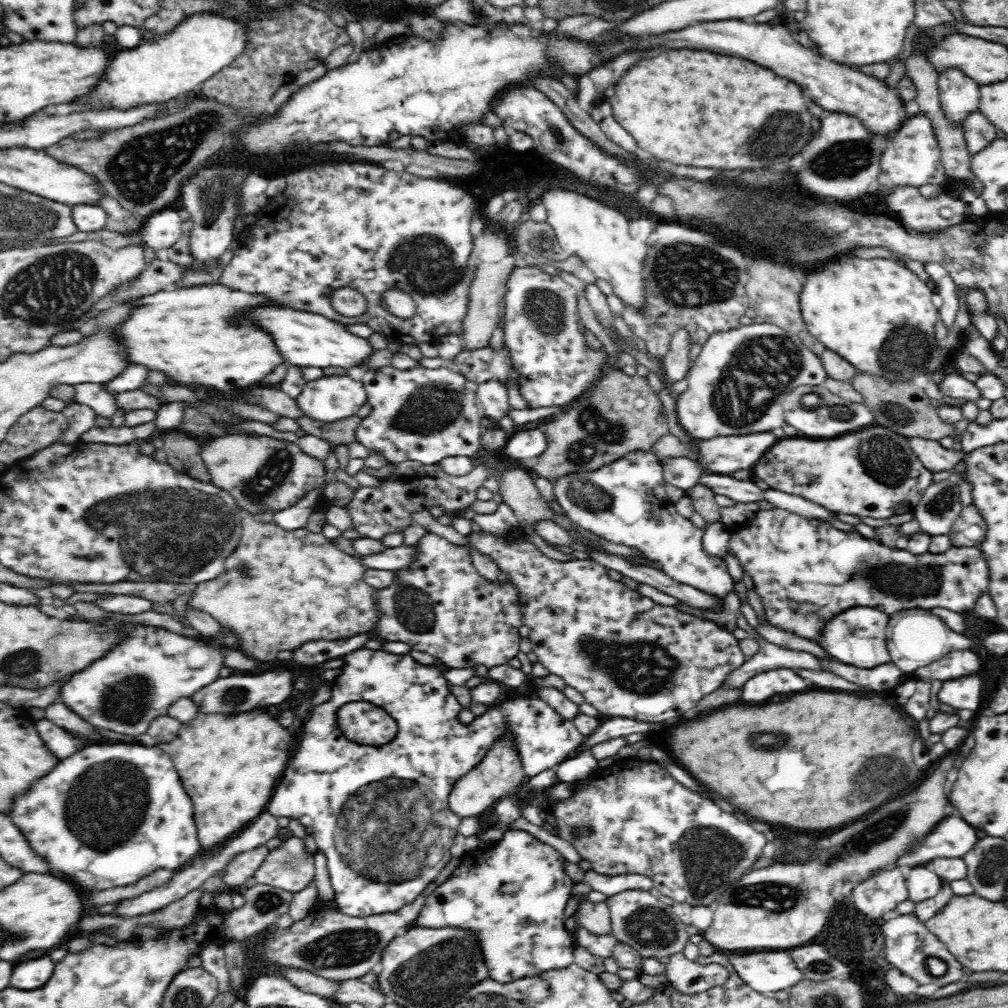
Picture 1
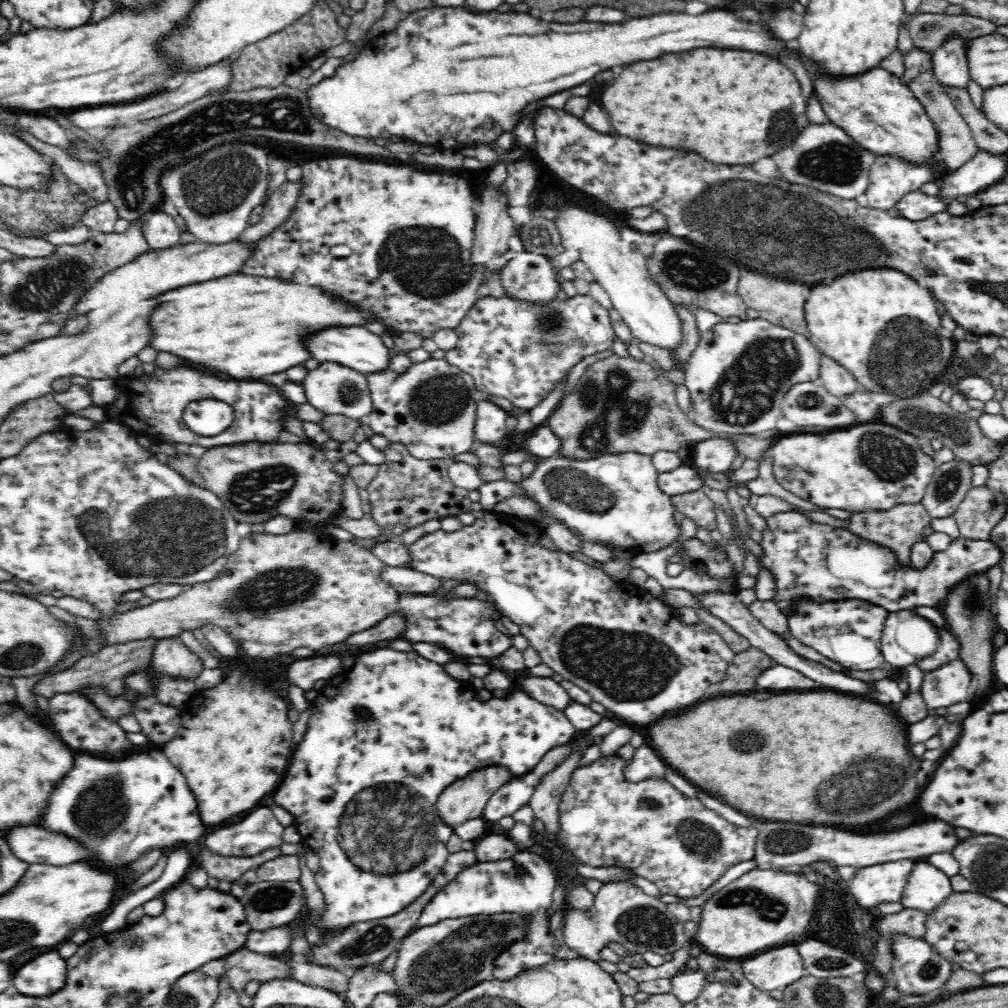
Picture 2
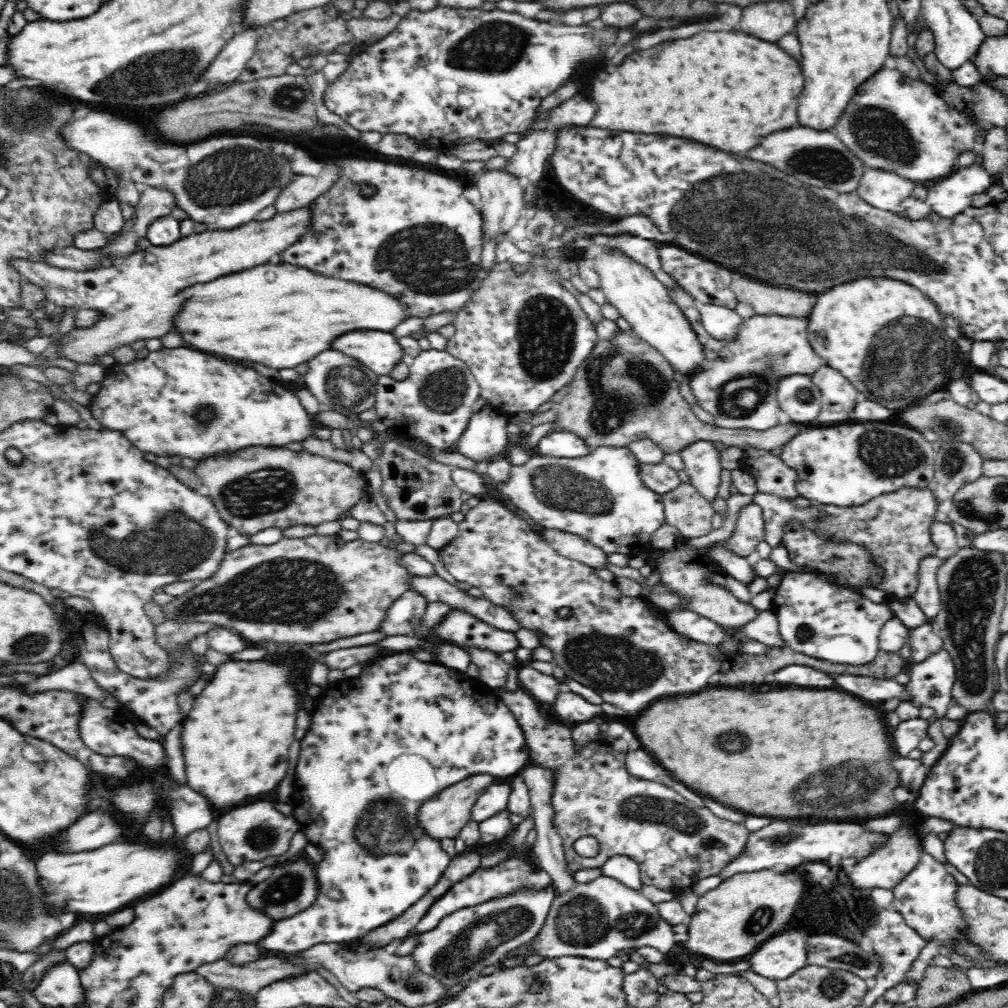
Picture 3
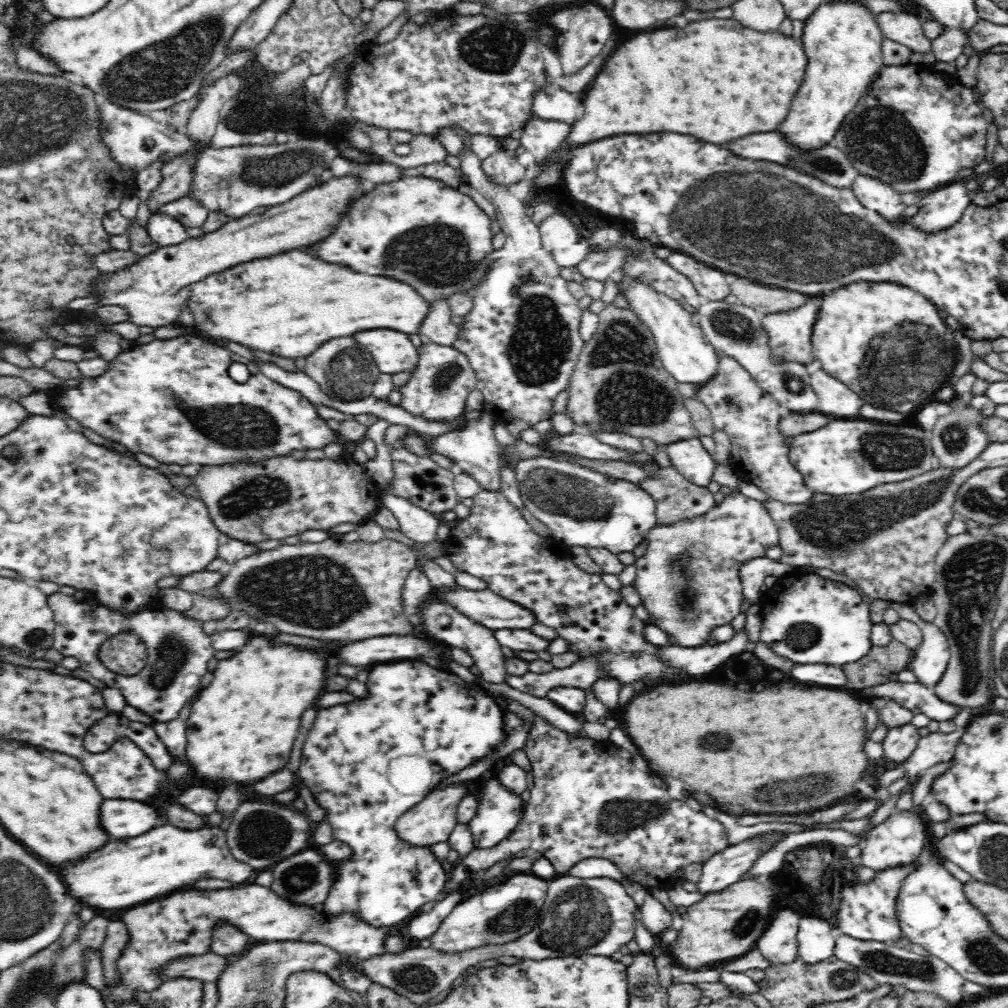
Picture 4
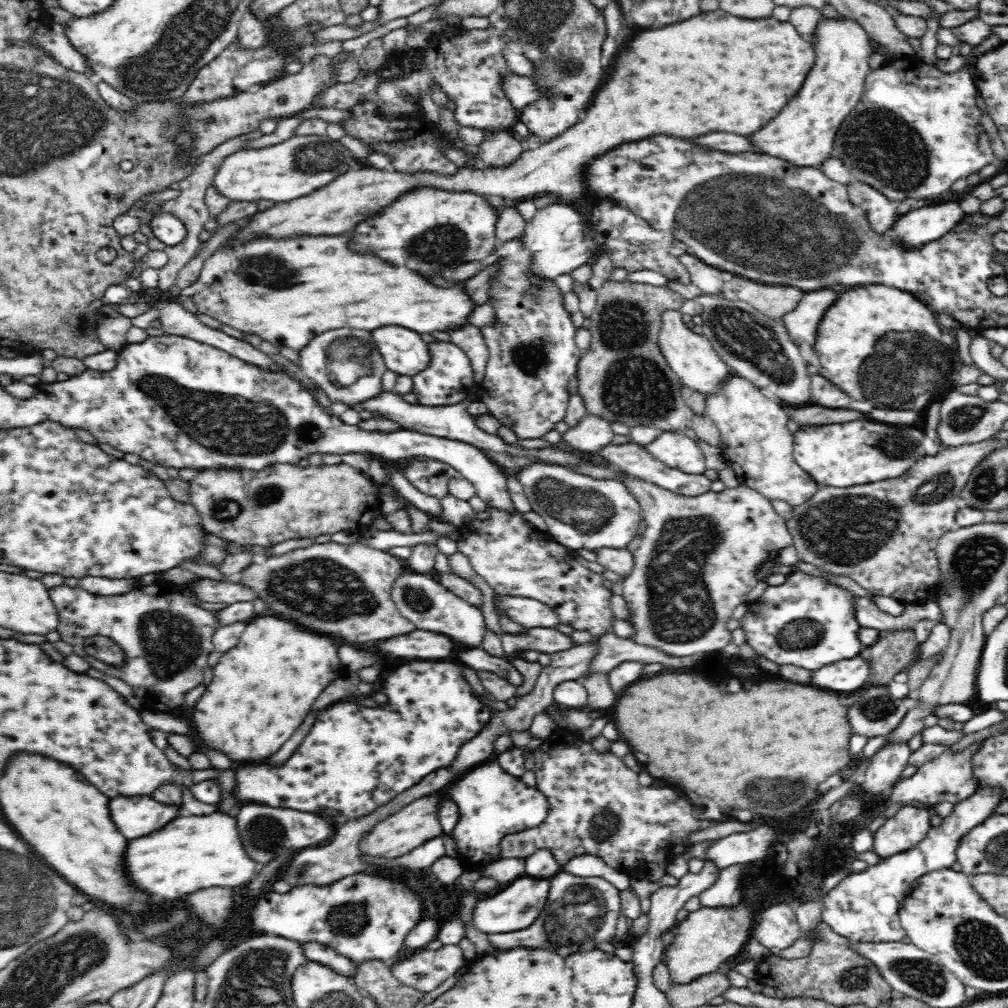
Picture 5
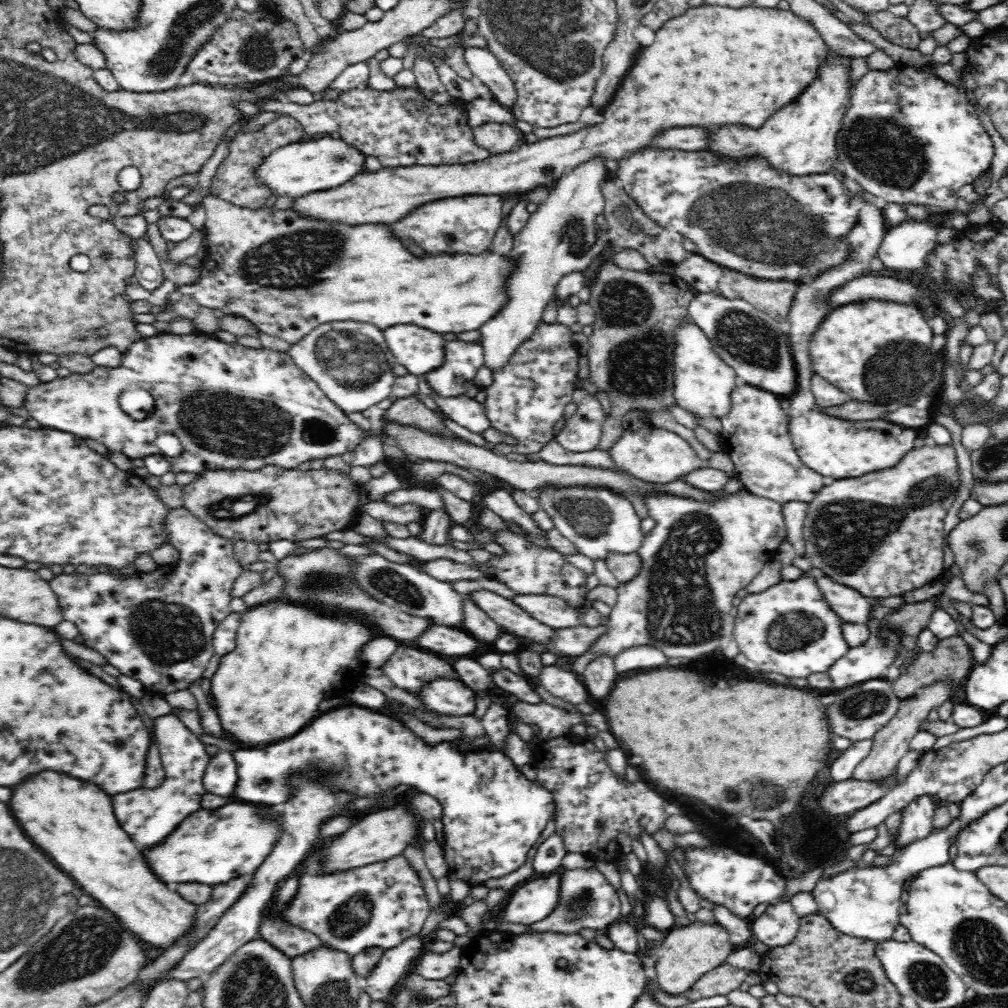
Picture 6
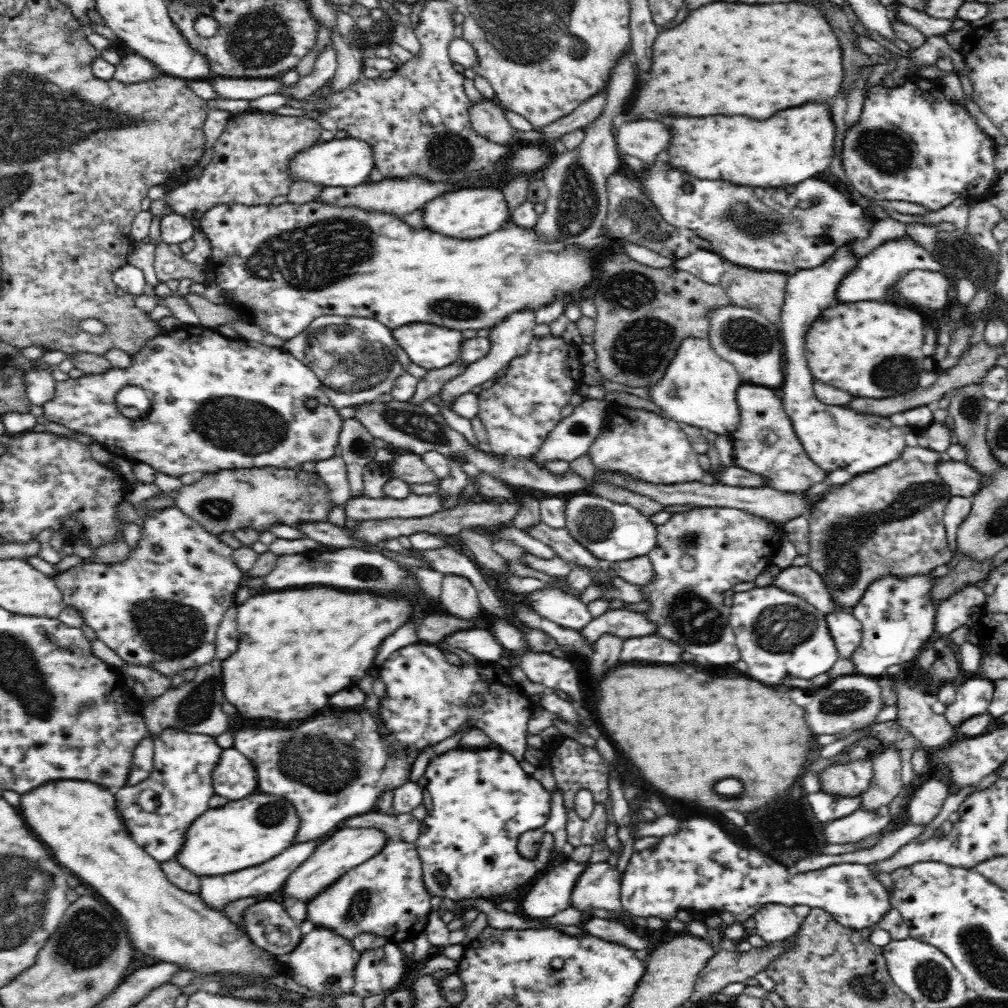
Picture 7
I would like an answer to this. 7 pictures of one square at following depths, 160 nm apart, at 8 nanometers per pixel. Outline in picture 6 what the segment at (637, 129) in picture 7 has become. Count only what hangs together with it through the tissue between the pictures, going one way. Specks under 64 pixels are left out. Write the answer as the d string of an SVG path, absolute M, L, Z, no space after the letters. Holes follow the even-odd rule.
M672 128L672 130L666 130L664 134L658 133L650 144L656 148L676 148L683 151L698 151L706 150L710 146L710 140L708 140L708 132L704 128Z

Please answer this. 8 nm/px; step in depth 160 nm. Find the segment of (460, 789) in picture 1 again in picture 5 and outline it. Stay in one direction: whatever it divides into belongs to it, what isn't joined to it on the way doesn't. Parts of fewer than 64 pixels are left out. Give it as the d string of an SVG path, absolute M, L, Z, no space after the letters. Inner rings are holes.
M438 794L419 798L386 820L374 825L374 828L371 828L369 833L366 833L359 842L360 854L376 856L376 858L396 858L410 853L411 850L428 842L428 840L441 837L444 832L439 819L439 806L443 798Z

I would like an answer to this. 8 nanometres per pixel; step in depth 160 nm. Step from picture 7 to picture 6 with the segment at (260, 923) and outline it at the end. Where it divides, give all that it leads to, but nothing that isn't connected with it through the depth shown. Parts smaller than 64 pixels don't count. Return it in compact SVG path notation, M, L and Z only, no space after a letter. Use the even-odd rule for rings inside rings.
M264 918L260 924L258 937L270 942L290 959L328 947L315 934L291 926L281 918Z

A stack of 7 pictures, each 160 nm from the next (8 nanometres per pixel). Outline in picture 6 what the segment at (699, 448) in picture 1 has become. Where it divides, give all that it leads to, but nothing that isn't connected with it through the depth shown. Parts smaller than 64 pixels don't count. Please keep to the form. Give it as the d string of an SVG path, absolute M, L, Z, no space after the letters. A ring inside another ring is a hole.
M653 425L644 426L638 432L625 431L620 441L608 452L620 468L649 484L669 484L704 466L702 459L684 438Z

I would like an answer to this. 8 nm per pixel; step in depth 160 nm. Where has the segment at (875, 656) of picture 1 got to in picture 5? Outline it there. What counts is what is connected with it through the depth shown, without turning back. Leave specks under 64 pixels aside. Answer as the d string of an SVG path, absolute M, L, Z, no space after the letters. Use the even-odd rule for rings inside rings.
M796 570L787 573L783 584L769 586L760 598L748 603L749 609L740 623L746 632L748 644L757 654L765 656L768 660L774 660L776 664L796 664L808 670L816 670L826 664L860 655L864 646L858 638L861 624L855 613L857 598L858 596L851 590L832 584L821 576Z

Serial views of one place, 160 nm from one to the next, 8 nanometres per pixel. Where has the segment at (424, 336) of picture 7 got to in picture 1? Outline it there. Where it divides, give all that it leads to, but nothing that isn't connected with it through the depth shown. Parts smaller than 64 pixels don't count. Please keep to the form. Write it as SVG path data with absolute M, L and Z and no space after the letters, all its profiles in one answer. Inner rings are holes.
M270 306L270 308L248 310L244 312L244 316L272 336L284 362L292 366L316 366L322 369L328 366L350 368L350 366L360 366L372 354L373 349L368 339L350 334L338 321L316 316L311 312Z

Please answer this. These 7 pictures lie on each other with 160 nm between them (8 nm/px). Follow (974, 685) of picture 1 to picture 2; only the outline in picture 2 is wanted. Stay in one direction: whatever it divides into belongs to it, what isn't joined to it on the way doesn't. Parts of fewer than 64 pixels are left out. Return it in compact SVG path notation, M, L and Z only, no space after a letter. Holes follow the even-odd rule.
M956 659L926 674L921 684L922 698L927 708L944 708L970 702L975 704L976 695L969 694L971 672L962 659Z

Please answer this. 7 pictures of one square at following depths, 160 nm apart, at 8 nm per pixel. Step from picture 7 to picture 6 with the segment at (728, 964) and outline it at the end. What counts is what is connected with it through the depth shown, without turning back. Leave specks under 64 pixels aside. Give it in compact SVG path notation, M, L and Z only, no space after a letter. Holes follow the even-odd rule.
M722 964L714 970L702 975L688 991L682 995L688 998L689 1002L710 998L710 996L726 996L732 990L739 988L749 972L740 968L734 968L728 964Z

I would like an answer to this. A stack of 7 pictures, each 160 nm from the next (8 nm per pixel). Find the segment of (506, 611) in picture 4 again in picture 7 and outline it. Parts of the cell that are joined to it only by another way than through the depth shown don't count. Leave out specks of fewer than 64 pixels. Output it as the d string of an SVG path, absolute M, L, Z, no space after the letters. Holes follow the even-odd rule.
M558 587L538 589L526 595L529 606L541 617L579 631L593 618L587 604Z

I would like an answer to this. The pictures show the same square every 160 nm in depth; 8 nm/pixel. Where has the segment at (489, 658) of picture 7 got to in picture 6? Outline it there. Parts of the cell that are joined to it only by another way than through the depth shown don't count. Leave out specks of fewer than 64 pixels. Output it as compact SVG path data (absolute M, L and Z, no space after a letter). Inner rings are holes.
M428 626L426 632L418 636L418 640L414 640L414 646L451 658L468 657L471 652L480 648L480 644L466 632L447 626Z

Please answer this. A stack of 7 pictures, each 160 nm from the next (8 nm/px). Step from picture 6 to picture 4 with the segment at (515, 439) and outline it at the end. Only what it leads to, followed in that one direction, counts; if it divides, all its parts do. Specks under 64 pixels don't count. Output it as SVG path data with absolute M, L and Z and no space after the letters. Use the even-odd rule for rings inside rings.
M473 151L461 156L460 171L466 179L465 184L480 192L494 205L497 222L506 235L506 244L488 254L487 257L494 262L474 288L472 310L463 316L464 320L458 325L460 336L451 346L466 355L474 369L477 389L483 394L485 402L480 418L502 422L518 418L534 425L553 416L554 398L562 390L567 390L586 342L579 331L582 310L578 307L578 299L569 291L567 281L560 275L561 267L544 250L539 228L526 214L524 204L506 187L489 180L482 170L480 159Z

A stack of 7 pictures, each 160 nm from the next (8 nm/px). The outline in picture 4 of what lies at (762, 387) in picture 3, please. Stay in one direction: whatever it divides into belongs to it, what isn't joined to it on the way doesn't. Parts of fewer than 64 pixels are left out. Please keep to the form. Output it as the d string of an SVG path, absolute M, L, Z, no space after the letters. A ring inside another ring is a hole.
M814 304L802 308L763 315L762 327L768 335L768 347L772 351L772 361L798 362L810 364L815 356L812 348L812 328L818 308ZM718 352L718 364L716 374L700 385L696 391L696 397L711 414L711 420L716 429L722 429L730 437L732 443L732 455L730 466L736 470L739 479L749 481L758 486L762 492L770 498L779 500L786 504L804 504L808 502L814 493L805 486L803 475L794 468L788 458L790 448L785 444L785 438L779 436L778 422L788 410L779 405L770 393L764 392L757 384L754 377L734 358L728 358L725 354Z

